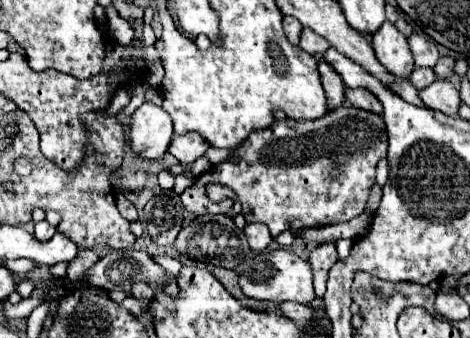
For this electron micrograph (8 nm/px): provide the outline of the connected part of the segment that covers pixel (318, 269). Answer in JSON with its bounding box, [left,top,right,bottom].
[310,243,338,298]

